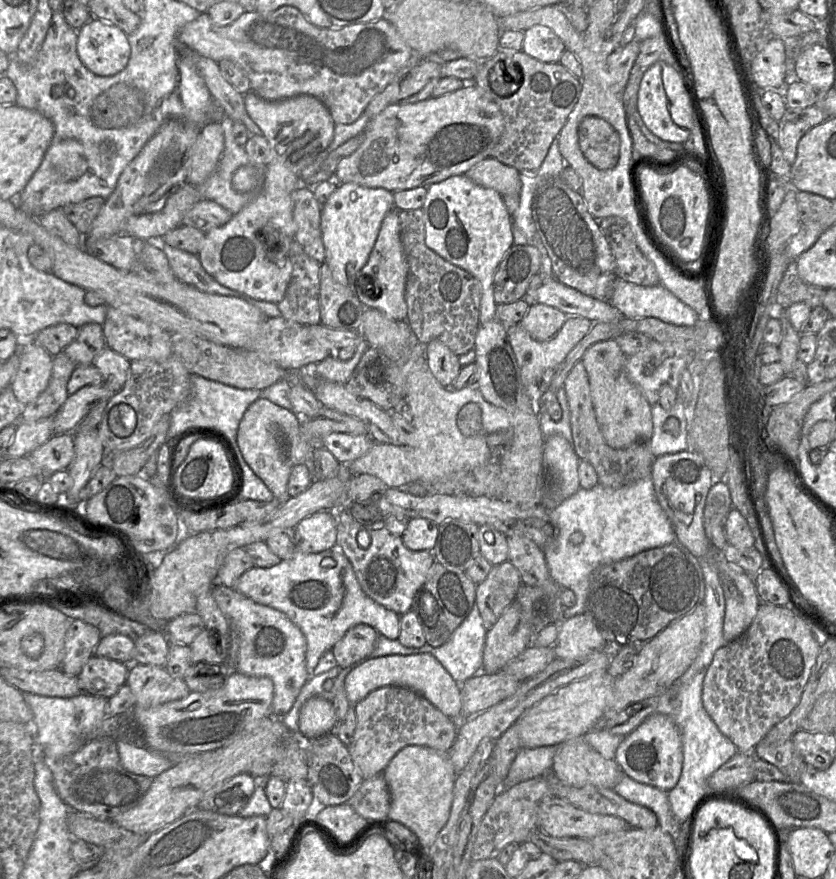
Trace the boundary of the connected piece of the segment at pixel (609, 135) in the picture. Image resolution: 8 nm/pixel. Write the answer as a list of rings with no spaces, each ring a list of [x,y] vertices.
[[[585,117],[578,128],[579,147],[585,158],[599,170],[614,168],[620,155],[620,137],[607,121]]]

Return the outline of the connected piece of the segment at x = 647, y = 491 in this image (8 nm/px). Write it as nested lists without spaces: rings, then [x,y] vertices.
[[[651,476],[620,488],[606,487],[600,483],[591,489],[579,488],[568,499],[549,509],[548,516],[556,528],[554,540],[543,548],[551,578],[560,587],[571,589],[576,596],[575,604],[564,609],[563,619],[584,613],[590,577],[597,567],[630,558],[648,549],[679,543],[671,523],[657,501]]]

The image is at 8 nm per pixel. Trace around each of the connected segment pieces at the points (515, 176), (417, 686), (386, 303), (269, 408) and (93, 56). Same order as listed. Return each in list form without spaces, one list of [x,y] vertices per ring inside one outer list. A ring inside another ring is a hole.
[[[488,157],[474,165],[466,175],[476,184],[497,191],[500,195],[519,195],[520,172]]]
[[[429,653],[368,657],[351,667],[345,677],[344,685],[351,705],[356,705],[378,688],[396,686],[405,687],[420,694],[451,719],[464,717],[462,715],[460,683],[456,682],[442,664]]]
[[[393,208],[384,217],[369,259],[355,277],[354,289],[365,308],[377,309],[392,320],[404,321],[407,318],[405,290],[408,262],[401,239],[399,211]]]
[[[259,398],[248,407],[238,428],[237,443],[245,461],[274,498],[282,502],[288,498],[288,480],[294,466],[290,459],[290,447],[298,444],[299,431],[299,418],[294,412],[264,398]]]
[[[92,18],[78,31],[77,53],[95,75],[114,76],[127,66],[131,48],[128,35],[120,28]]]

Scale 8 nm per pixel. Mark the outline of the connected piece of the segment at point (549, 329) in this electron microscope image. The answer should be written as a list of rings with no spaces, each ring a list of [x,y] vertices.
[[[532,303],[519,324],[533,339],[547,341],[558,333],[567,317],[555,307]]]

